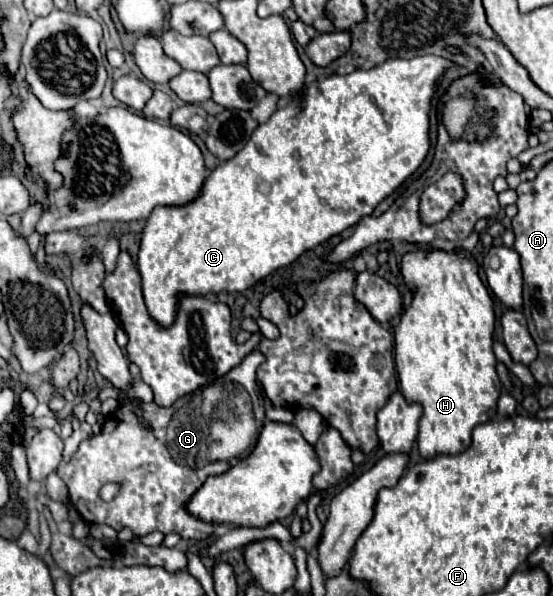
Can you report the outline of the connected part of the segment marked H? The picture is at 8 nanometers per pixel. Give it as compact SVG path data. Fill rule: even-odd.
M410 252L402 258L402 274L406 284L416 294L396 326L394 360L400 392L410 404L420 404L424 408L418 432L418 450L426 460L440 454L464 452L472 442L472 428L488 422L496 414L502 384L496 374L496 356L492 350L494 310L488 290L480 282L476 268L476 262L466 252Z

